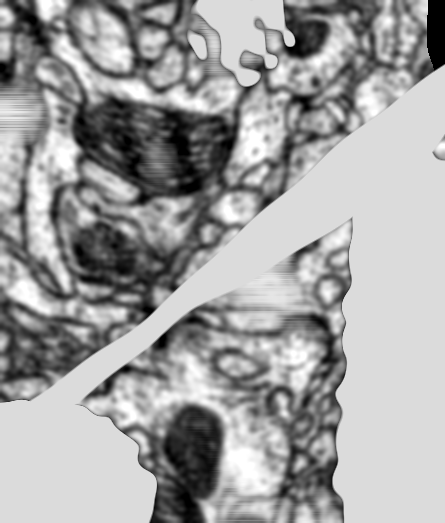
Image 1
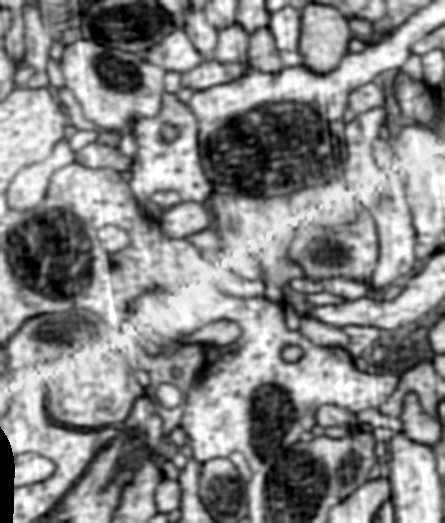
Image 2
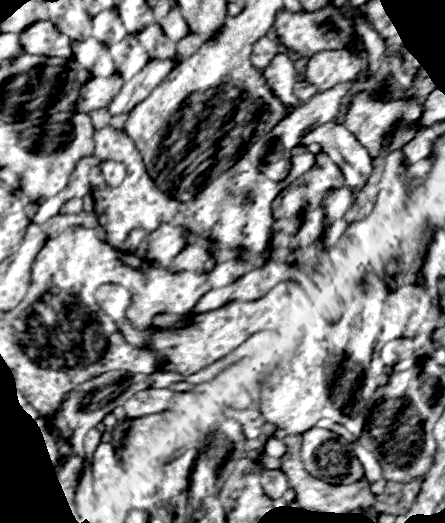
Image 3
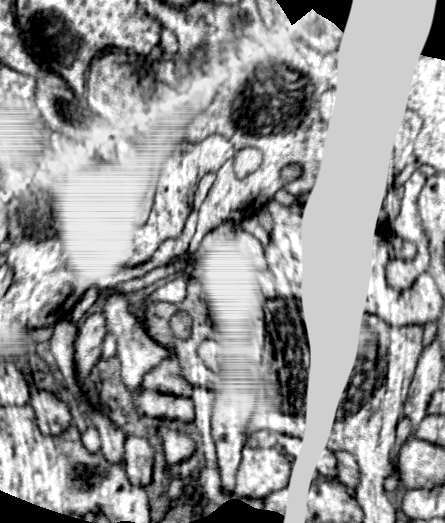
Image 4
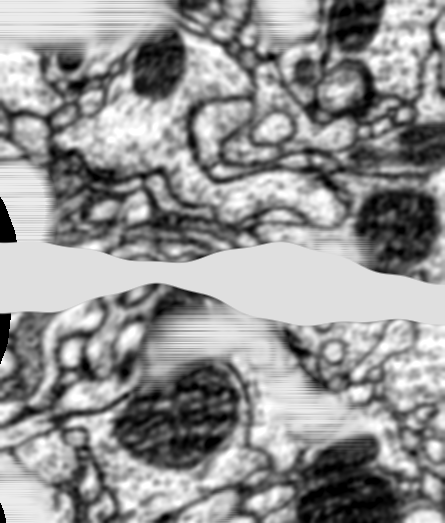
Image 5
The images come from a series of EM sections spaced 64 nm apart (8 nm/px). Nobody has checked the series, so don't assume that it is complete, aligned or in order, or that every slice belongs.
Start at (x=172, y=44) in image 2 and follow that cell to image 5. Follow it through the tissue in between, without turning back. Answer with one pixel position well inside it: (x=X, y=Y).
(x=272, y=497)

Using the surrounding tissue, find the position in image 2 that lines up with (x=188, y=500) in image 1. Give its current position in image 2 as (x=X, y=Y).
(x=277, y=460)

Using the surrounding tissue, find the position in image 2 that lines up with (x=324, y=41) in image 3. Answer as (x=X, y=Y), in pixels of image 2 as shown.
(x=422, y=110)

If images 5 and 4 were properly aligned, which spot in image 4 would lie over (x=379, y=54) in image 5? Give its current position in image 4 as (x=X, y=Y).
(x=107, y=34)

